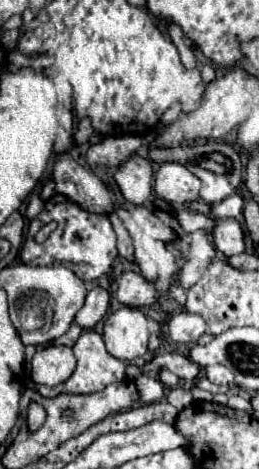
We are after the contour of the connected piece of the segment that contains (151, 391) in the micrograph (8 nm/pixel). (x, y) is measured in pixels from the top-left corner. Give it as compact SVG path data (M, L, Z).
M140 375L134 379L134 383L138 387L138 395L140 395L142 403L154 403L154 401L164 397L164 385L160 383L158 377Z

